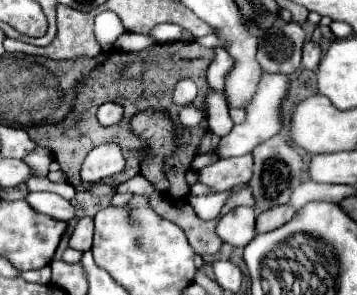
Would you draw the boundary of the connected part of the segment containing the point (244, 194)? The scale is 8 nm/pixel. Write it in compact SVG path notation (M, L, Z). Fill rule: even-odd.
M245 184L241 190L233 192L233 194L227 198L227 202L225 202L225 206L223 206L223 214L225 214L225 212L229 212L231 208L239 206L239 204L255 206L255 202L253 202L253 194L251 194L251 190L249 190L249 186L247 186L247 184Z

